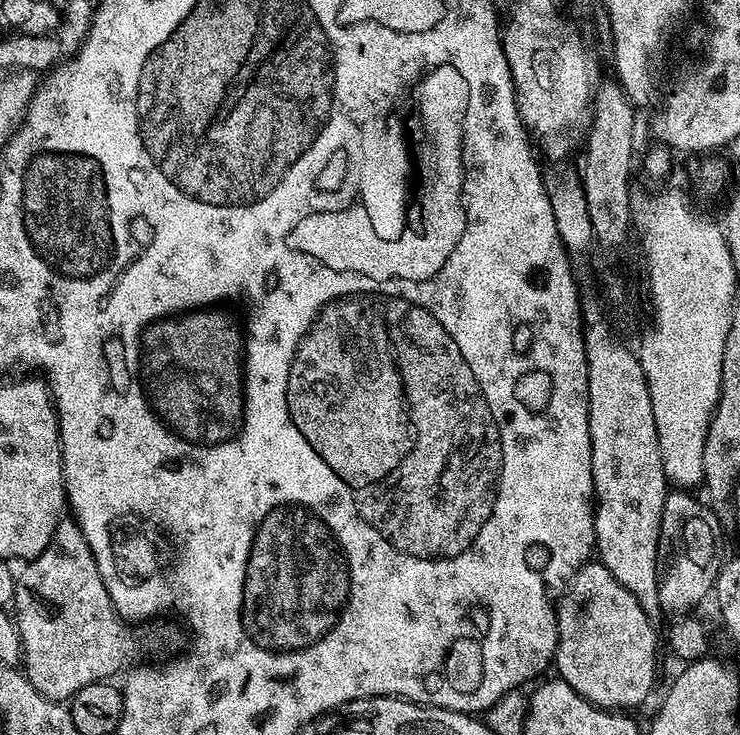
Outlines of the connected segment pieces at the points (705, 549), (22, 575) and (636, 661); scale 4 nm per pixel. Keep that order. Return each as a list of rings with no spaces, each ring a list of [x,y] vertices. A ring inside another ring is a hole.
[[[686,490],[669,491],[659,532],[658,592],[665,613],[684,614],[713,591],[720,572],[720,520]]]
[[[61,520],[50,546],[21,568],[24,569],[19,569],[11,607],[16,608],[14,619],[20,631],[22,671],[28,681],[49,700],[64,702],[82,686],[116,676],[120,668],[112,656],[104,656],[100,642],[96,650],[96,630],[102,628],[98,622],[110,620],[102,616],[102,610],[109,605],[102,581],[76,528]]]
[[[599,562],[580,567],[556,606],[556,655],[559,679],[599,708],[636,710],[656,684],[657,627],[646,618],[638,598]]]

